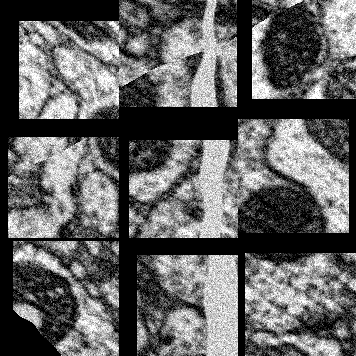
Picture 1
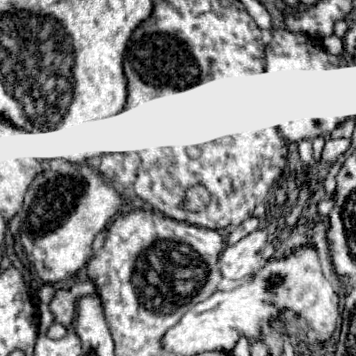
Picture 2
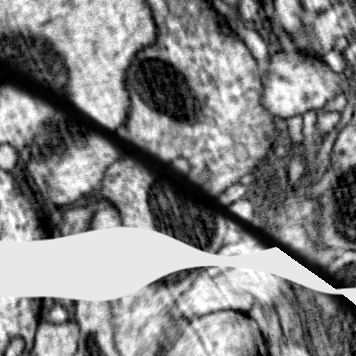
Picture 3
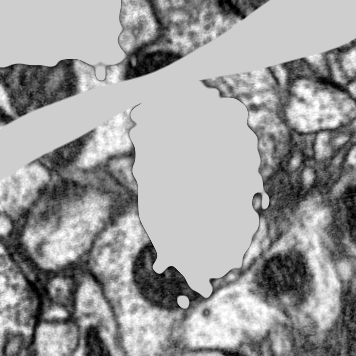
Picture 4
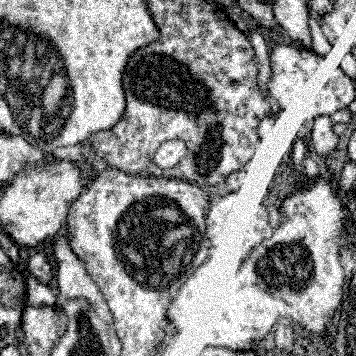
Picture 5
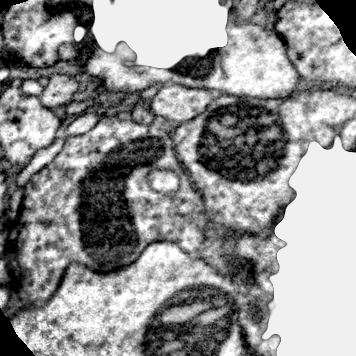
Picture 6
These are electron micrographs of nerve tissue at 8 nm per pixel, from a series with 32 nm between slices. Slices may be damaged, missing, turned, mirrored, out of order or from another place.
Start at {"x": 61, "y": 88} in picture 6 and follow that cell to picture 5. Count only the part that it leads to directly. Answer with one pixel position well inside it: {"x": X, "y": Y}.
{"x": 324, "y": 140}

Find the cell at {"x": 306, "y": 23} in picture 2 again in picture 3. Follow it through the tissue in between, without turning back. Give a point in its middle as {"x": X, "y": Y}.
{"x": 341, "y": 19}

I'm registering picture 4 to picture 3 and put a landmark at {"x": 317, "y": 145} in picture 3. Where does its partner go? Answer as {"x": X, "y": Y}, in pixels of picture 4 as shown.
{"x": 327, "y": 160}

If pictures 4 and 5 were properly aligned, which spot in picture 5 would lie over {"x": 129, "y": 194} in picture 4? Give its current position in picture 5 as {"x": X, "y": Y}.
{"x": 104, "y": 164}

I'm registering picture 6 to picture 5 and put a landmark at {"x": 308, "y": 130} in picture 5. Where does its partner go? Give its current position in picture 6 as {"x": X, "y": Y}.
{"x": 64, "y": 109}

